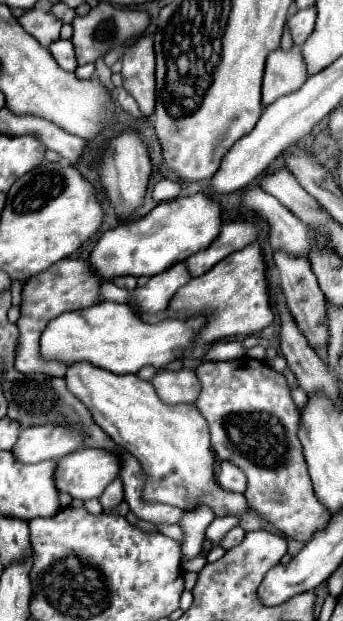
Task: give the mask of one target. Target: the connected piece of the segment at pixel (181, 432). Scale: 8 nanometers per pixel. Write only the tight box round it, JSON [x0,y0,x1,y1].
[66,364,248,516]

